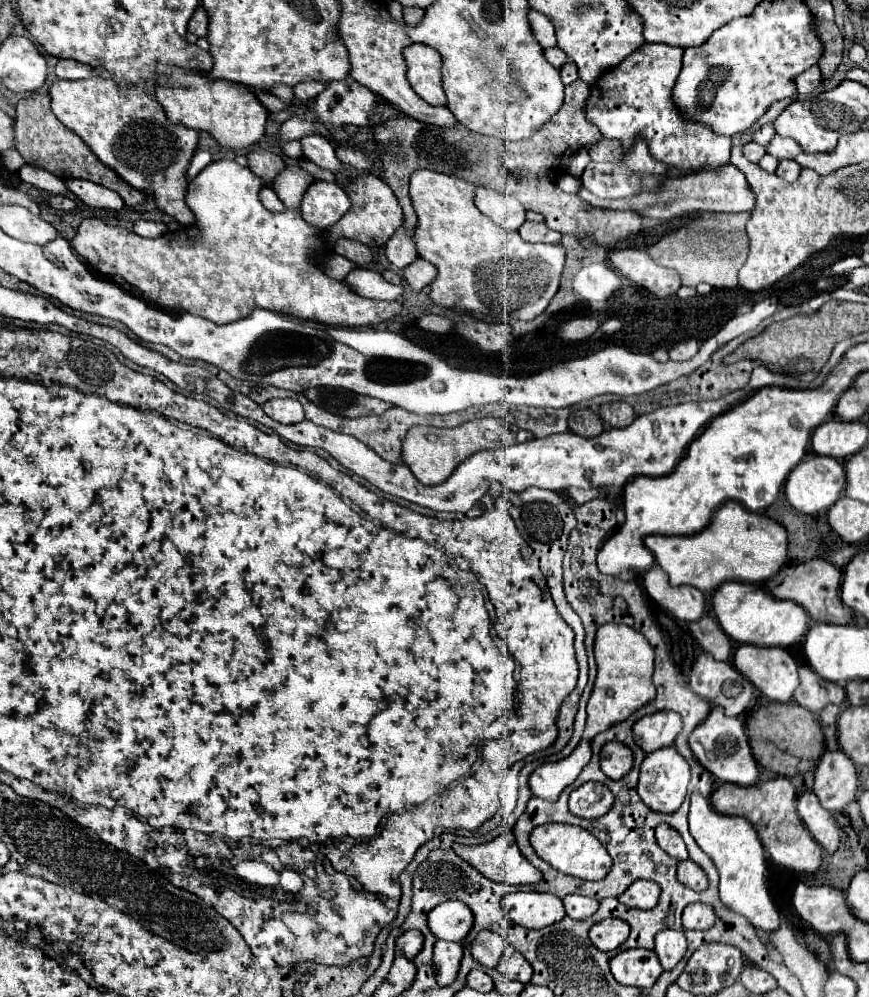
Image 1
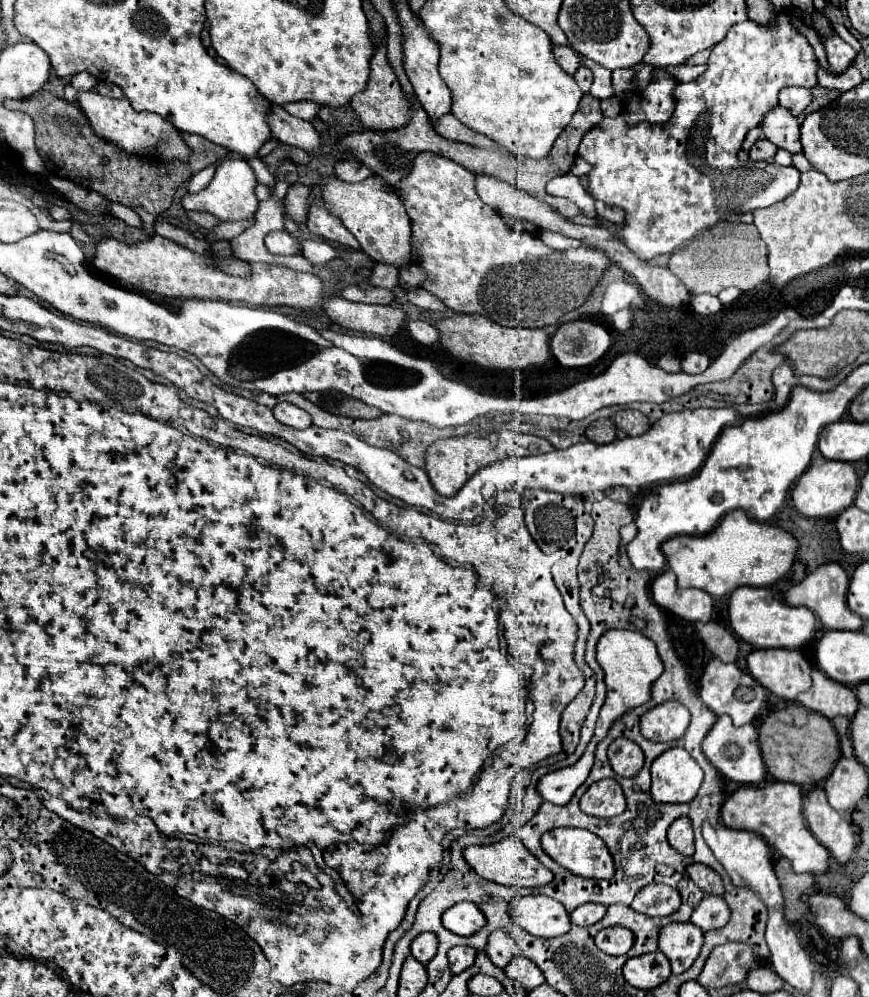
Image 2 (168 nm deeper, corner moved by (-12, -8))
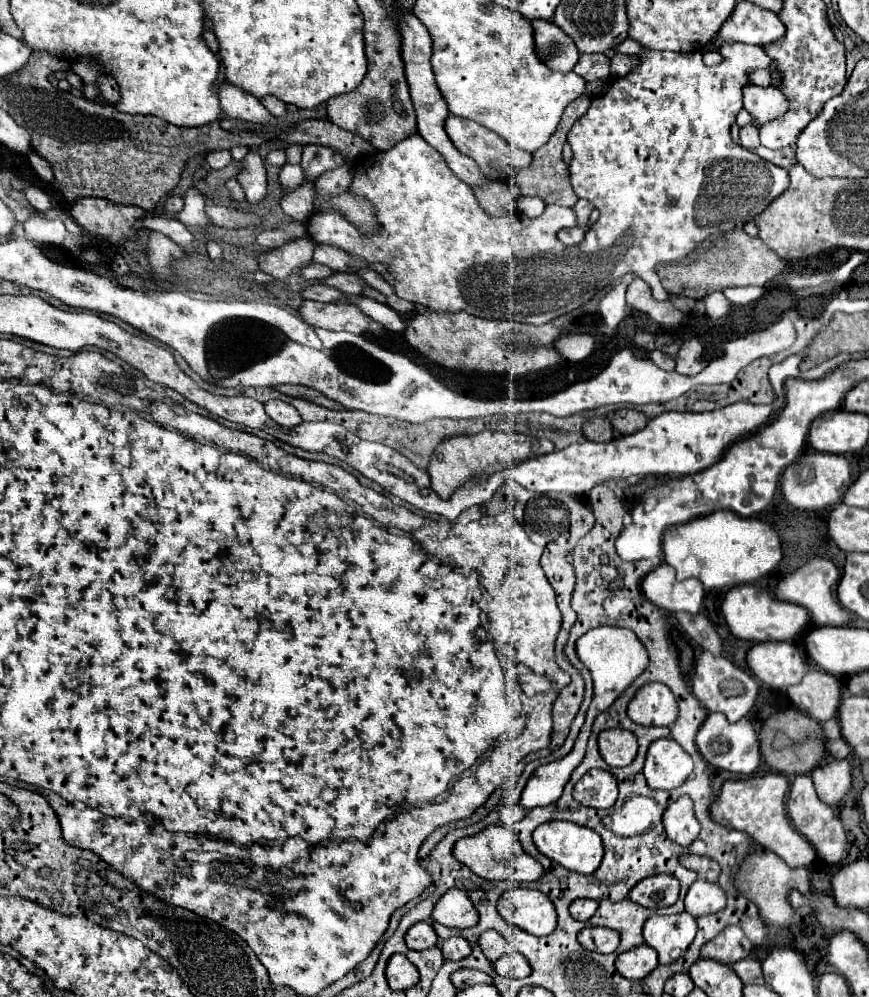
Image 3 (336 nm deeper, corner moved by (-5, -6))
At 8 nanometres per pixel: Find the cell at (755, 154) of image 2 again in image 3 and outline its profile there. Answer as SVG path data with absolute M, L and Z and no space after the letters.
M748 123L746 127L740 129L740 145L746 149L756 149L760 145L758 139L758 127L754 127L752 123Z

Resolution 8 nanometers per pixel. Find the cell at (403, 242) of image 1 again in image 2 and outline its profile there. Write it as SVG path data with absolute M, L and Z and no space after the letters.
M377 263L377 265L373 267L373 275L371 275L369 283L371 283L373 287L393 289L393 287L397 287L397 283L399 283L399 269L397 269L395 265Z

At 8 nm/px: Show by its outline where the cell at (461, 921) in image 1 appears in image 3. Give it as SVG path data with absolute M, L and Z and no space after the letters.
M462 889L446 891L434 905L432 919L446 927L474 927L478 923L478 911Z

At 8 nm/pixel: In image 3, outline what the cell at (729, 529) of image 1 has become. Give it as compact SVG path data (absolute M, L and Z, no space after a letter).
M716 511L688 525L674 525L664 533L666 563L676 569L676 579L696 577L706 589L752 583L768 575L782 559L778 533L760 519L744 519L732 511Z

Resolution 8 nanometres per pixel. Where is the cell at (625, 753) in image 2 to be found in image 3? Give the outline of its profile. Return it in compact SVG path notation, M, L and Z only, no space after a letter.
M606 729L598 735L598 749L610 767L626 767L634 761L638 743L634 733L626 729Z

